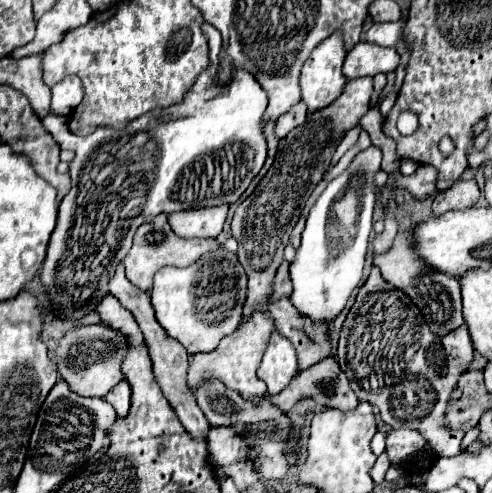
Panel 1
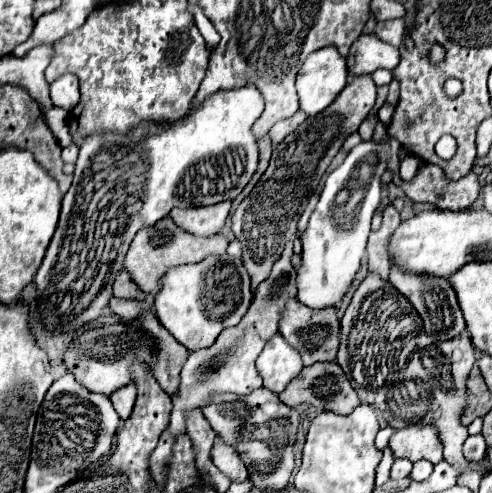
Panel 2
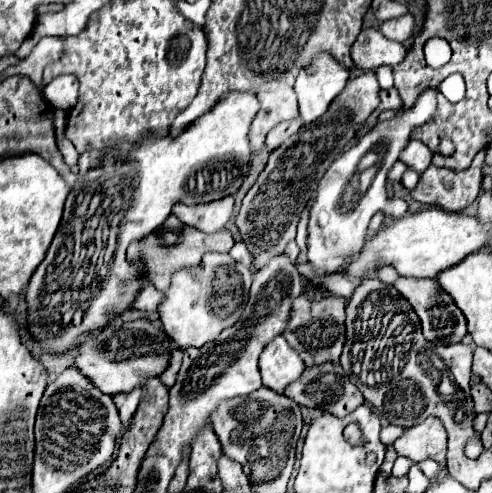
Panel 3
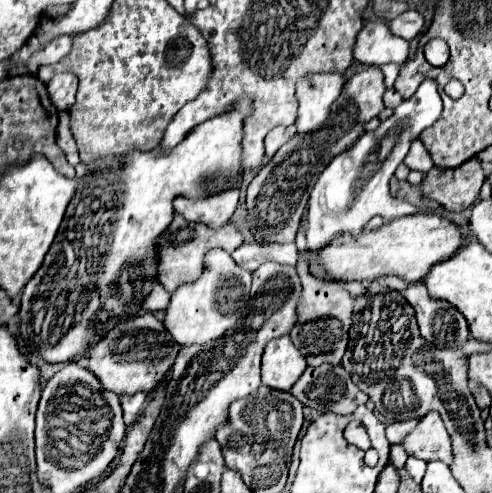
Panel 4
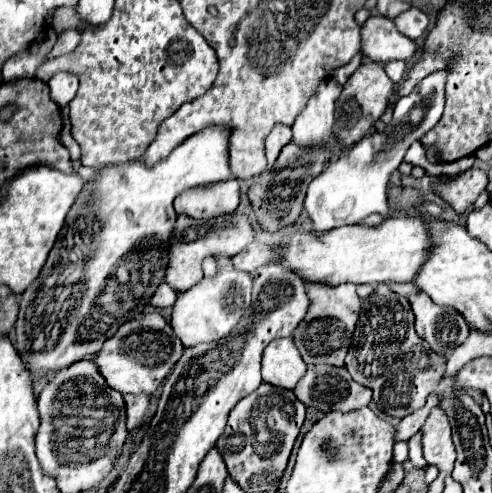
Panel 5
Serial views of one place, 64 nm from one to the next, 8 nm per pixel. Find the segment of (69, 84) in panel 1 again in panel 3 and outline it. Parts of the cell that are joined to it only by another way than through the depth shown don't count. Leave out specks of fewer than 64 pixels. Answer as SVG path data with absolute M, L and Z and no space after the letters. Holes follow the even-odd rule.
M72 74L56 76L46 86L44 96L54 108L70 110L76 104L76 100L78 100L78 80L76 80L76 76L72 76Z

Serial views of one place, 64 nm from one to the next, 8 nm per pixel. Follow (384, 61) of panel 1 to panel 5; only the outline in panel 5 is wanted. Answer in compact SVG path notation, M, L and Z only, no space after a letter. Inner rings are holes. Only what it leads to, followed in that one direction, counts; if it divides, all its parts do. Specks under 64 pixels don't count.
M370 16L360 34L360 54L372 62L388 64L392 60L408 60L416 54L416 44L402 36L390 18Z

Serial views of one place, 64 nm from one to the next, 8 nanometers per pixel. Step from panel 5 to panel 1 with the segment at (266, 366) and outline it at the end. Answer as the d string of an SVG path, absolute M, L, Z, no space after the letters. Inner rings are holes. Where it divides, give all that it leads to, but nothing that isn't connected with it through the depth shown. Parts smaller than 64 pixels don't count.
M272 332L258 368L260 380L264 380L268 386L268 394L282 392L296 376L296 372L298 372L298 358L296 350L292 348L292 342L280 336L278 332Z

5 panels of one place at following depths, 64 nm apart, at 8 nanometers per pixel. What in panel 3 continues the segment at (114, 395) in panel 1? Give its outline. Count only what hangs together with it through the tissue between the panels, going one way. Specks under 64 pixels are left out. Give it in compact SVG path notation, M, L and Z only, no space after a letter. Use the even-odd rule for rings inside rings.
M134 388L132 392L122 392L122 394L114 396L114 404L116 404L118 412L120 412L120 420L122 420L124 426L130 424L136 408L140 404L140 398L142 398L142 390L140 388Z

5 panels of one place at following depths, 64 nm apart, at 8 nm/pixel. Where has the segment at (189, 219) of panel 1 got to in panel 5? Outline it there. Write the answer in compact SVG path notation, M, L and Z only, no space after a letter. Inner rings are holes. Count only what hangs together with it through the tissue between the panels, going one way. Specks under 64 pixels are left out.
M226 180L206 188L192 188L182 192L174 200L174 208L178 214L186 214L196 220L210 220L238 208L240 198L240 182Z

